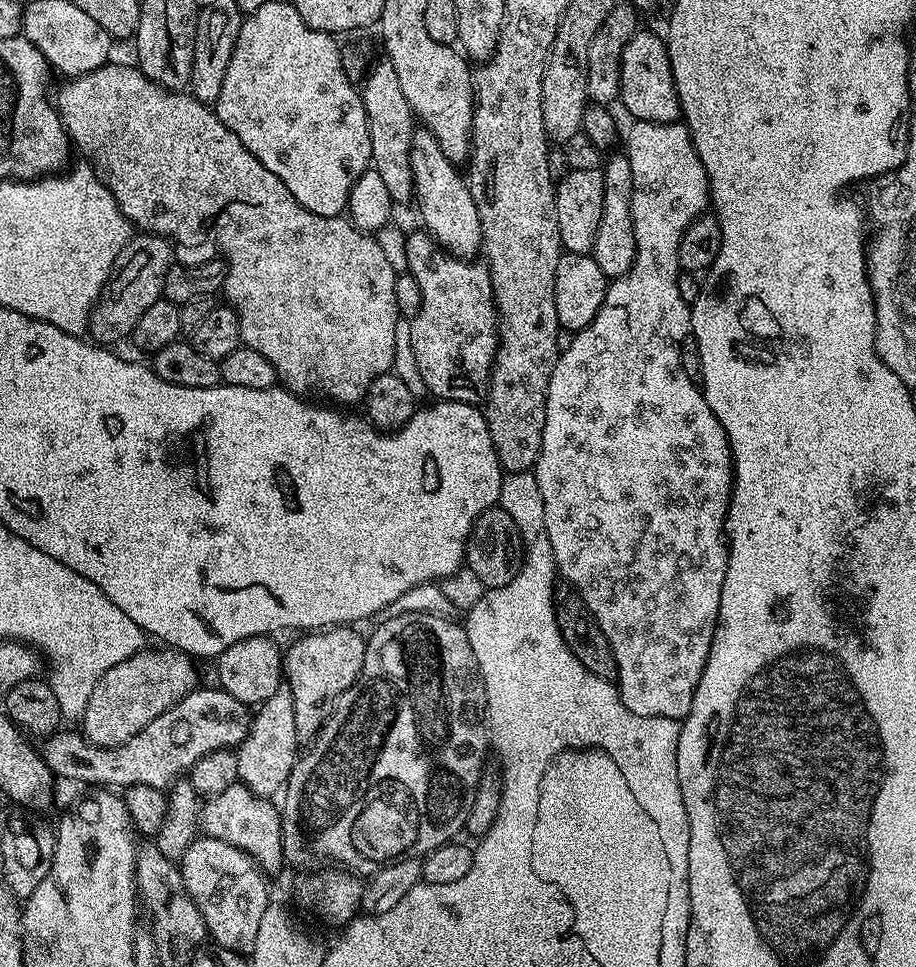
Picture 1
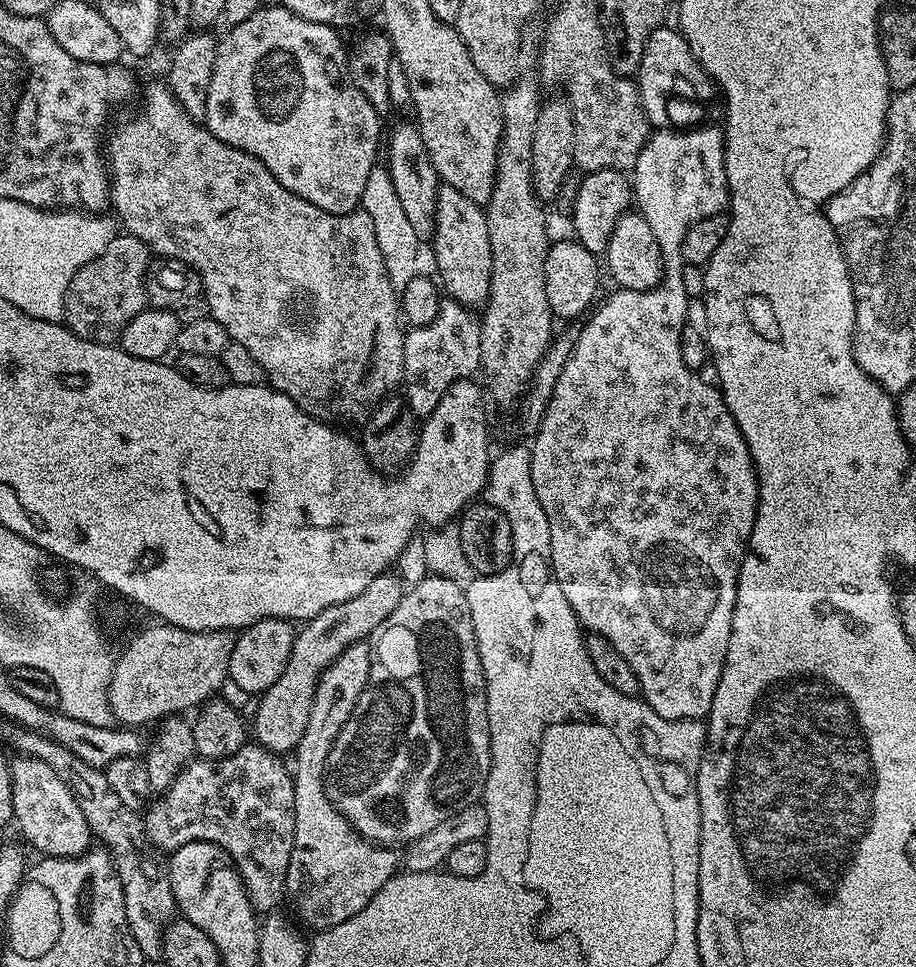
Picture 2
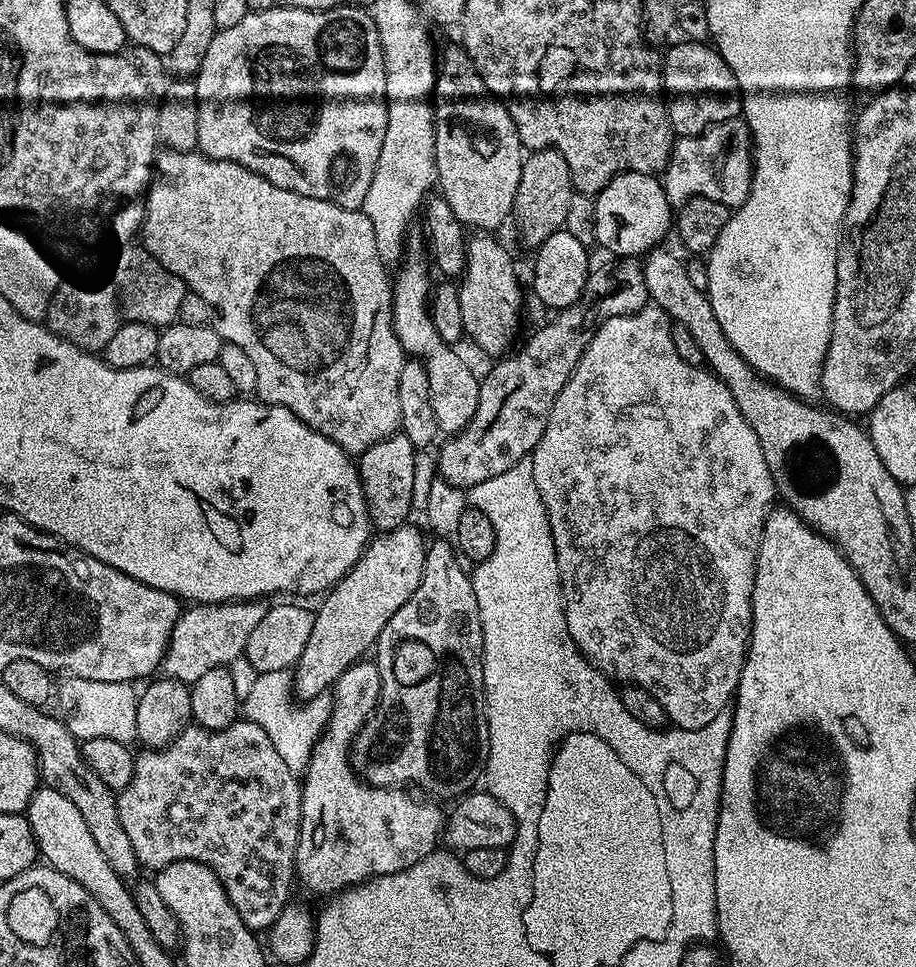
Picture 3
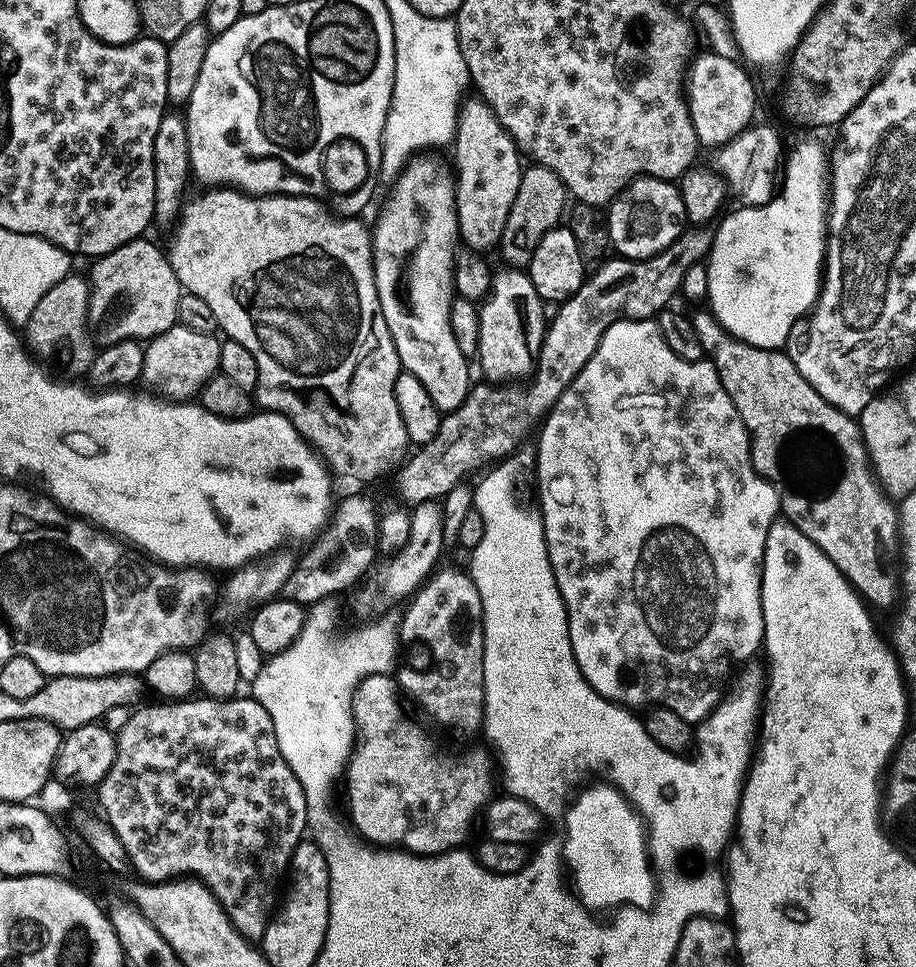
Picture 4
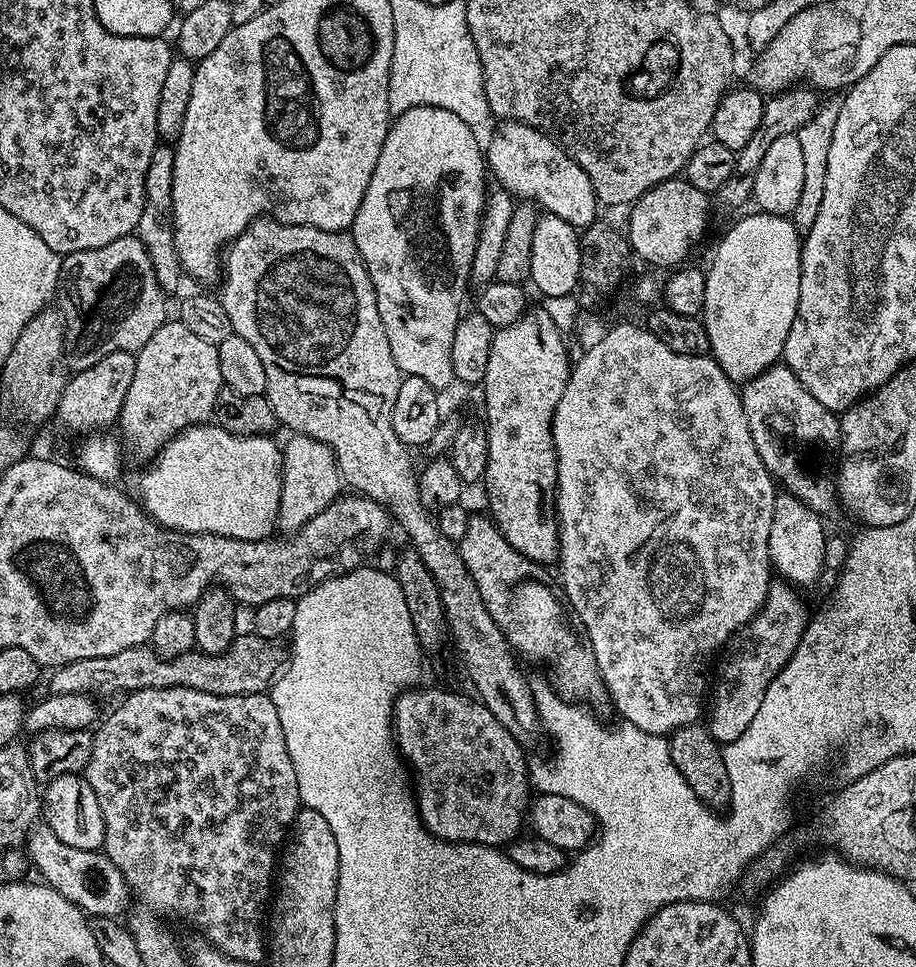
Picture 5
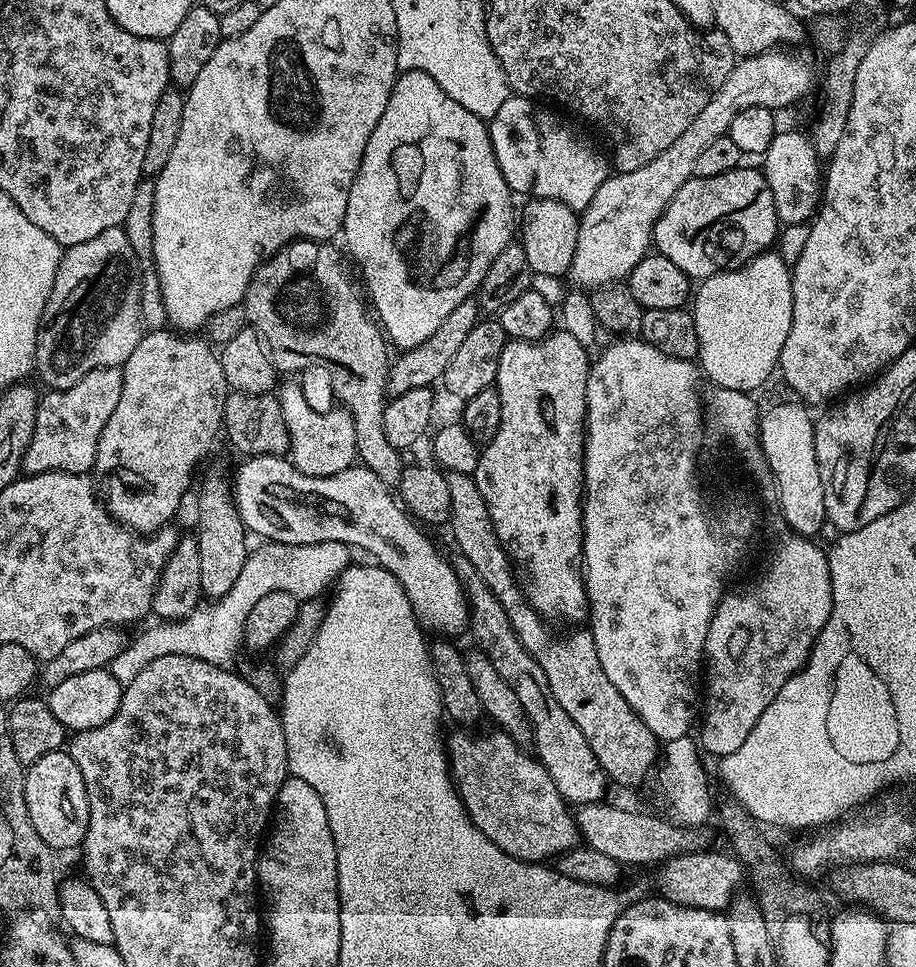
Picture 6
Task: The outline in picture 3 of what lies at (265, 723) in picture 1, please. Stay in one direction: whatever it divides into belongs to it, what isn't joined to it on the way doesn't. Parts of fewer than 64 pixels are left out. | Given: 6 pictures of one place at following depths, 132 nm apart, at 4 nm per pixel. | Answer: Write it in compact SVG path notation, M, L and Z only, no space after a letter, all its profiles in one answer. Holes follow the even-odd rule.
M405 526L371 537L358 562L328 589L314 612L314 630L294 666L294 692L301 701L323 695L336 679L365 655L382 634L386 622L410 602L422 582L426 539L416 528Z

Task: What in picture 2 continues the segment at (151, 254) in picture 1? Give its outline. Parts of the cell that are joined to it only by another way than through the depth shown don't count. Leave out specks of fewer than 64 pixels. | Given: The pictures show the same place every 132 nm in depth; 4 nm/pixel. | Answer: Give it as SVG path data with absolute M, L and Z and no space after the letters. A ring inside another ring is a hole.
M127 234L113 235L104 253L86 262L86 266L70 278L64 303L63 323L66 327L83 340L115 345L122 330L126 330L126 322L148 304L148 291L144 289L150 267L148 256L150 250L138 238Z

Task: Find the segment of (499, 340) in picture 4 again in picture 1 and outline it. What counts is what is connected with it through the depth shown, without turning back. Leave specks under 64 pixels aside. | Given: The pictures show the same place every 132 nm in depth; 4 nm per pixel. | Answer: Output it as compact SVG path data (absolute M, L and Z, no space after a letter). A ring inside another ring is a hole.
M423 126L417 127L412 134L410 170L414 178L414 204L424 215L423 231L429 233L441 248L447 248L450 255L475 257L475 252L479 253L482 248L480 219L478 210L472 207L465 173L442 154L438 138Z

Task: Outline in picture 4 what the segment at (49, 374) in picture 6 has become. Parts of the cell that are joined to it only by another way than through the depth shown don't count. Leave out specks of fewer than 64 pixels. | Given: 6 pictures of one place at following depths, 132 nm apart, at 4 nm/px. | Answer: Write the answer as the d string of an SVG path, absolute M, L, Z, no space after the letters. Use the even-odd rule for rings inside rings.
M148 238L131 240L126 242L126 246L118 246L118 250L110 250L110 254L95 257L91 264L92 273L86 276L90 289L87 328L91 339L100 348L108 348L123 340L147 342L178 323L176 315L182 289L163 247L160 249L158 245L151 244Z

